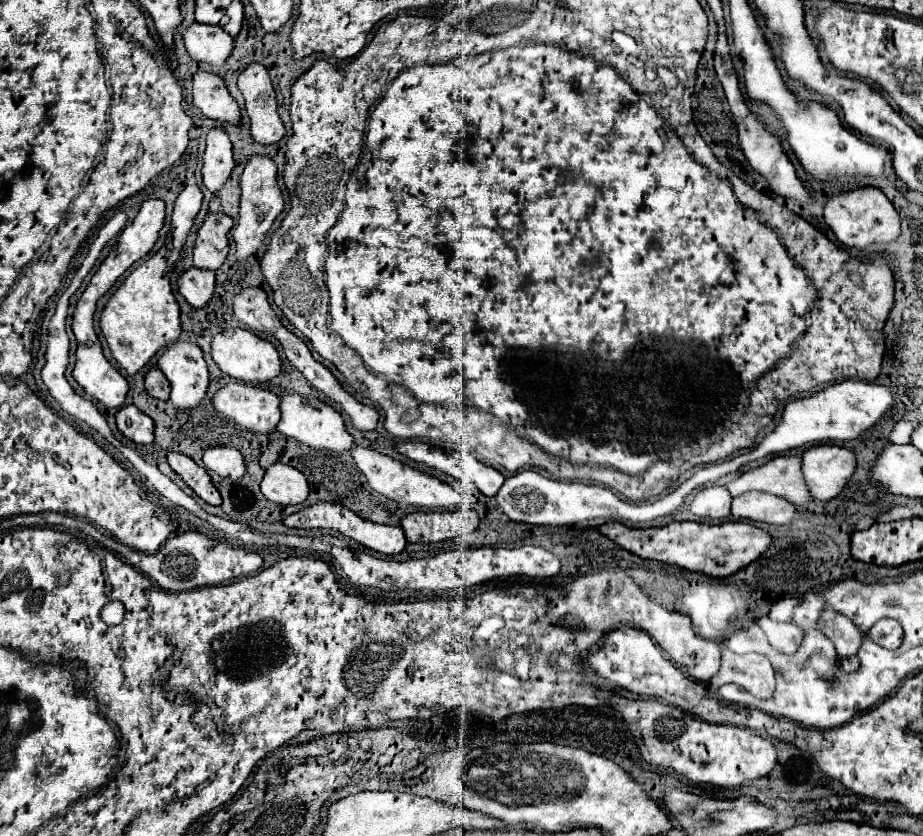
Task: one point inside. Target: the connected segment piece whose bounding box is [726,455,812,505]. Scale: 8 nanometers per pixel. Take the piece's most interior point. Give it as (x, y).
(781, 476)

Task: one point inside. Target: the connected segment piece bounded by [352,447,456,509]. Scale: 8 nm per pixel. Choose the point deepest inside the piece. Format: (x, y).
(393, 479)

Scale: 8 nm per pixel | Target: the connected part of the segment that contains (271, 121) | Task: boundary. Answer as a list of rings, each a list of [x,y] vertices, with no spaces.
[[[260,63],[248,65],[238,77],[238,89],[246,99],[254,141],[260,145],[276,145],[286,131],[276,109],[276,93],[268,71]]]

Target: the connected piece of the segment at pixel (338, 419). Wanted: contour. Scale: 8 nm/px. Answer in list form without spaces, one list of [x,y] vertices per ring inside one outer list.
[[[284,395],[280,401],[282,409],[282,419],[278,423],[278,431],[286,437],[296,439],[302,445],[308,445],[318,451],[332,451],[332,453],[344,453],[352,449],[354,439],[344,427],[344,419],[338,411],[334,411],[330,405],[318,401],[318,399],[308,399],[300,395]]]

